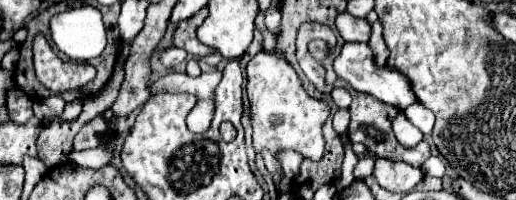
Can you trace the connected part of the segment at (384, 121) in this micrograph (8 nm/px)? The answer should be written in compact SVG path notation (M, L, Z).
M346 87L346 89L352 95L352 105L350 105L352 119L350 119L350 127L348 127L348 135L350 135L352 143L364 143L378 157L386 157L392 161L406 161L414 167L420 167L430 157L430 145L406 149L396 141L396 137L392 133L392 107L388 107L386 103L380 103L378 99L372 99L372 95L364 95L360 91L354 91L352 87Z

